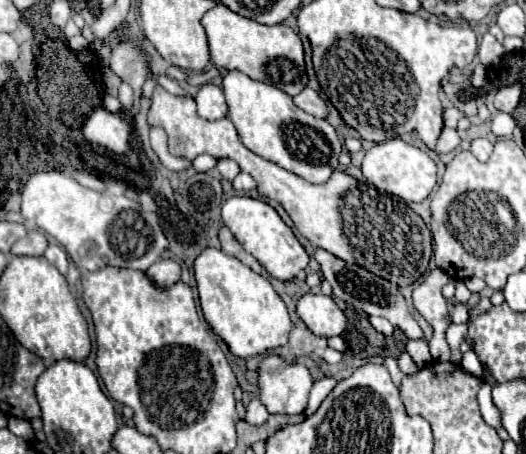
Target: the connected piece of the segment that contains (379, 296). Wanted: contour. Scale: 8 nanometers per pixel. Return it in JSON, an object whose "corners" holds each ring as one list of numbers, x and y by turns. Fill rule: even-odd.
{"corners":[[316,247,314,249,314,257,316,261,320,263,320,269,324,273,324,279,332,285,334,289,334,295,340,297,344,303,352,305,358,313,366,313,366,315,380,315,380,317,386,317,392,325,400,327,408,339,424,339,424,333,420,329,420,325,414,321,414,317,410,315,408,307,406,307,406,301,404,297,400,295,398,287,392,285,390,281,384,281,382,277,376,277,372,273,368,273,366,269,354,265,354,263,346,263,338,257,334,257,332,253]]}

